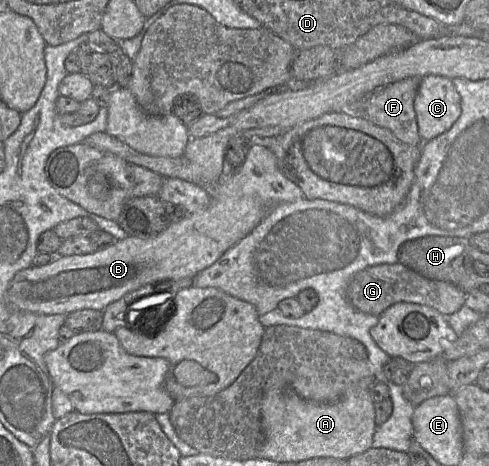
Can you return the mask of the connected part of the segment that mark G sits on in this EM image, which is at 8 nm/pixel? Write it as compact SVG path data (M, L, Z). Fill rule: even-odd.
M396 263L371 266L354 274L347 284L346 298L356 310L375 316L401 302L427 306L443 315L450 315L465 304L466 293L451 283L427 279Z

